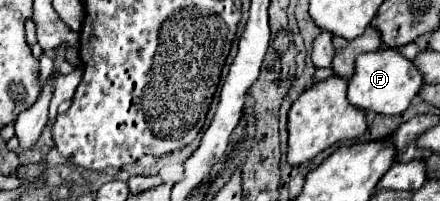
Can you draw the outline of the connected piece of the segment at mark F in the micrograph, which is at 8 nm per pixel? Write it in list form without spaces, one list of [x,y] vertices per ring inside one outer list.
[[[378,49],[362,53],[356,59],[354,75],[348,79],[348,101],[352,107],[362,111],[374,111],[380,115],[398,115],[408,109],[410,101],[422,87],[422,77],[410,59],[402,57],[394,49]]]

